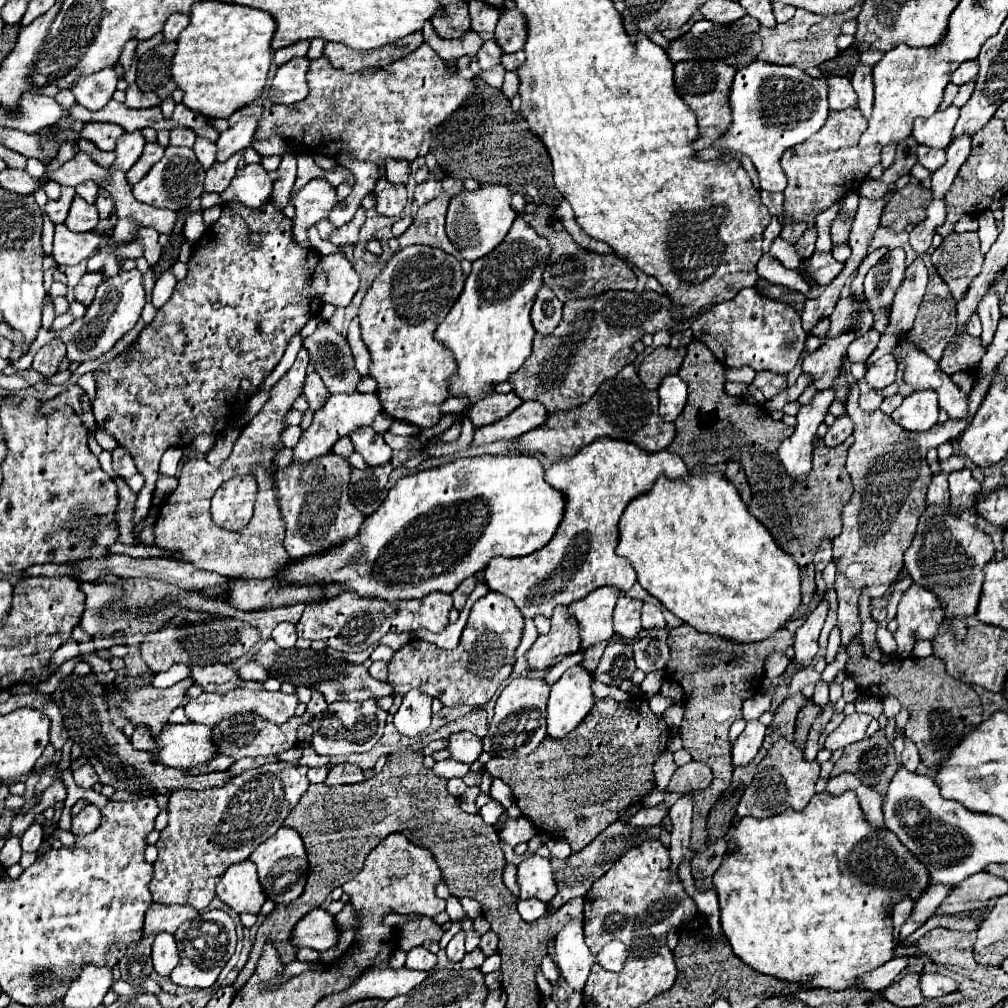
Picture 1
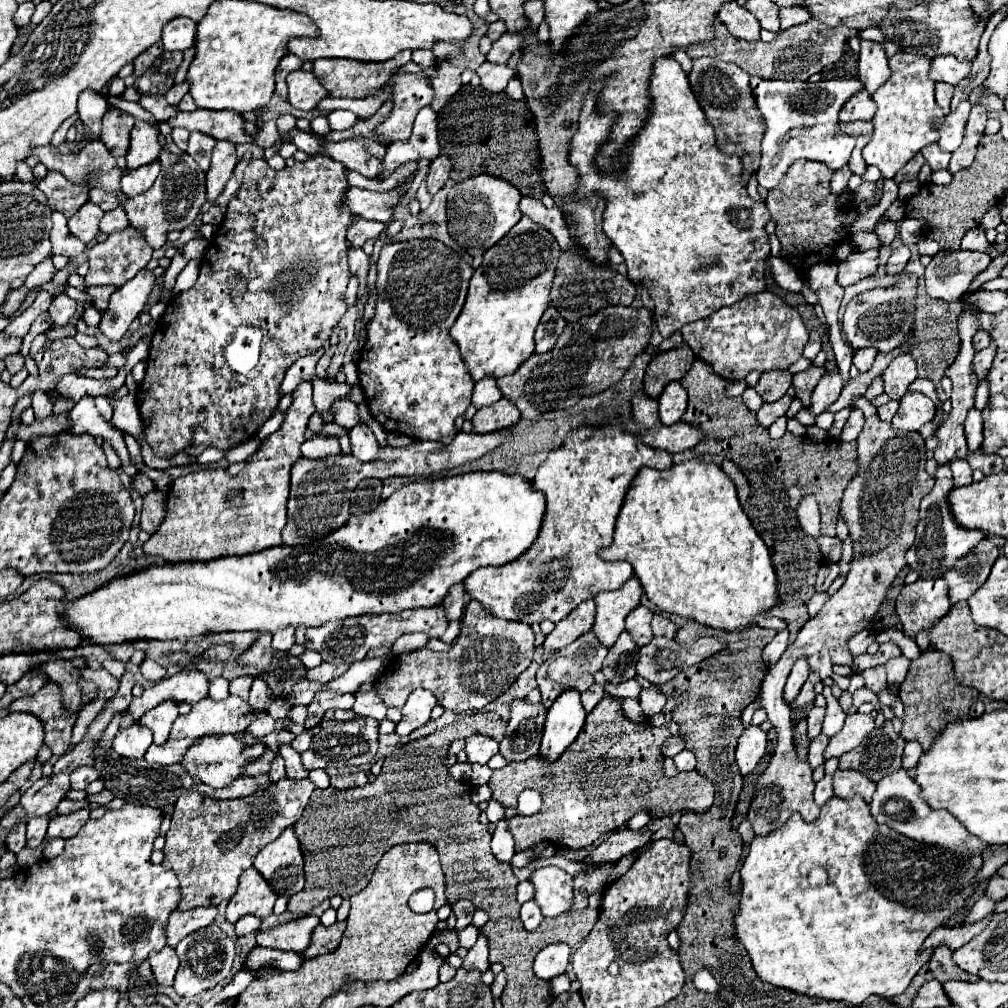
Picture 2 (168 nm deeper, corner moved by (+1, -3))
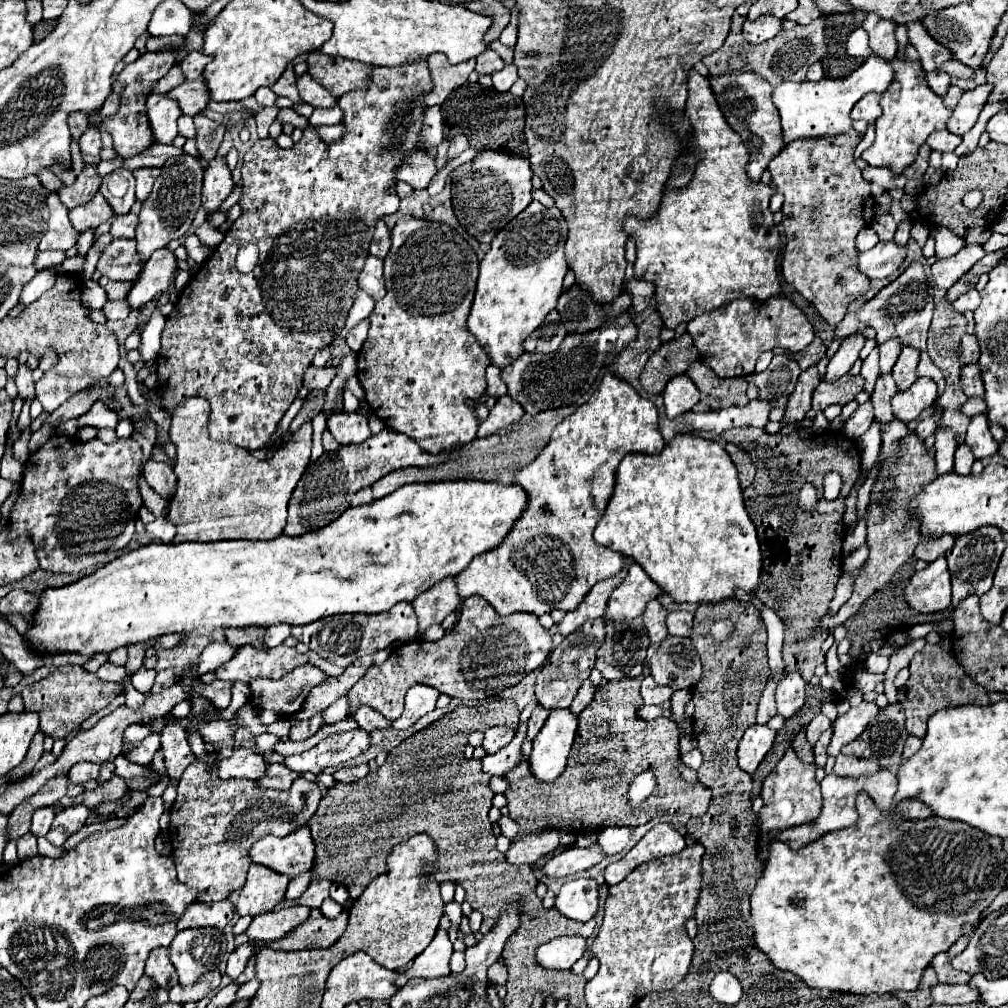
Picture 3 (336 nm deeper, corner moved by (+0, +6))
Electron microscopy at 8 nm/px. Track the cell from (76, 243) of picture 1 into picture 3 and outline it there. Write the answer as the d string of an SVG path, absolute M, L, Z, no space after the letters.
M50 193L46 197L46 203L50 207L50 219L48 219L48 233L40 241L40 249L66 251L74 247L78 241L78 231L72 227L68 219L68 207L58 199L56 193Z

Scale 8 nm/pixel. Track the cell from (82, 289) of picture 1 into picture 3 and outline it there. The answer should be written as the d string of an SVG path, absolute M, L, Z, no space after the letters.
M100 277L98 283L100 283L100 287L106 289L106 295L108 295L110 301L124 299L126 297L126 291L130 291L130 283L128 281L110 281L106 277Z

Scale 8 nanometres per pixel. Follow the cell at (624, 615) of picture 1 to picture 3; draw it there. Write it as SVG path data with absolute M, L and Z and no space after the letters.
M650 601L642 613L644 617L644 629L648 631L648 637L652 643L660 643L664 637L668 637L664 619L666 619L666 609L658 601Z

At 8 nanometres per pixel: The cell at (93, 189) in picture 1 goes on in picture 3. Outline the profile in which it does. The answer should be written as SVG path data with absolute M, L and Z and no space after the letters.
M116 169L114 173L118 173L120 177L124 177L124 179L128 181L128 191L126 191L122 197L114 197L114 195L110 193L108 185L102 183L102 185L100 185L100 193L102 193L104 199L108 201L108 205L114 209L114 213L128 213L130 207L136 203L136 197L134 197L134 177L132 177L132 173L126 171L126 169Z

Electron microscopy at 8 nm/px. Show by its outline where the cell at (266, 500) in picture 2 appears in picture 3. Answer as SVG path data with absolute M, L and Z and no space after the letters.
M188 397L182 401L170 425L170 441L176 445L176 465L174 473L178 477L176 493L168 503L168 519L176 525L176 537L172 543L184 541L224 541L224 539L274 539L282 535L286 523L286 507L290 495L304 473L306 465L310 463L310 449L312 449L312 423L304 421L300 429L290 433L288 443L284 443L272 459L258 461L246 449L234 447L230 443L212 441L208 437L207 423L210 414L210 403L202 397Z

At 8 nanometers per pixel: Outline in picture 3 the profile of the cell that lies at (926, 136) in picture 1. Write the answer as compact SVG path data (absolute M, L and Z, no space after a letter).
M988 83L972 89L972 91L964 91L946 129L954 135L964 135L966 131L970 131L982 111L982 103L986 103L986 97L990 91L992 91L992 87Z

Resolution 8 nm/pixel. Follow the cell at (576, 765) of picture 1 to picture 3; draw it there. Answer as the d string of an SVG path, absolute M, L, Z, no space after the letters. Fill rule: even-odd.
M644 664L643 672L639 677L608 681L606 685L598 687L592 703L580 713L580 725L578 725L578 735L574 739L574 747L570 751L570 763L554 783L542 783L534 779L528 761L520 761L520 765L504 773L504 779L508 781L508 791L504 793L504 797L508 799L508 811L522 833L530 833L536 829L568 829L568 827L596 831L600 827L610 827L610 825L638 825L642 823L642 819L644 823L648 823L654 815L682 815L682 813L704 815L706 813L712 799L708 787L704 787L700 781L688 783L678 773L678 739L680 739L678 725L666 717L658 717L654 721L642 721L636 717L636 709L642 705L640 682L649 674L650 668ZM646 769L654 771L658 779L658 787L644 801L644 817L642 817L640 809L632 809L628 805L626 791L634 775Z

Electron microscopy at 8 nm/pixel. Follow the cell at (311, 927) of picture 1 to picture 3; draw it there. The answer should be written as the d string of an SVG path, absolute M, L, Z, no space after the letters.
M304 905L260 913L254 917L246 933L252 941L264 941L264 943L276 941L282 939L286 933L294 931L298 925L302 925L308 919L308 915L310 915L310 907Z

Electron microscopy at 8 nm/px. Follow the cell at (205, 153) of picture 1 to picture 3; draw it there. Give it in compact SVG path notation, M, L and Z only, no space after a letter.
M202 115L194 117L196 123L196 147L204 161L212 161L216 157L216 151L220 147L220 141L224 137L226 127L222 123L216 123L212 119L206 119Z

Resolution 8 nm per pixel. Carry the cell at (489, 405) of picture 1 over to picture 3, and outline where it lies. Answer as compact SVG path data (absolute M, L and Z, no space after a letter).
M508 395L498 397L496 405L490 409L490 415L486 421L480 423L478 427L478 437L486 437L492 435L494 431L500 431L516 421L520 421L524 415L524 409L520 403L516 403L514 399L510 399Z

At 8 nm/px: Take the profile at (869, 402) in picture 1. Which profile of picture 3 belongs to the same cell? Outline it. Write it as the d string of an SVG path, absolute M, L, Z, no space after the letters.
M890 339L882 345L878 345L878 349L880 349L880 375L886 375L892 371L902 347L898 347L898 343L894 343L894 339Z

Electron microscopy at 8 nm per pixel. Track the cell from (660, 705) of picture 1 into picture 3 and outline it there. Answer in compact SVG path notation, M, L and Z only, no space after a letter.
M652 675L644 677L642 683L640 683L640 695L642 695L642 699L644 699L646 705L660 705L660 703L664 703L664 701L670 701L672 693L674 693L672 689L660 687L660 685L654 681Z

